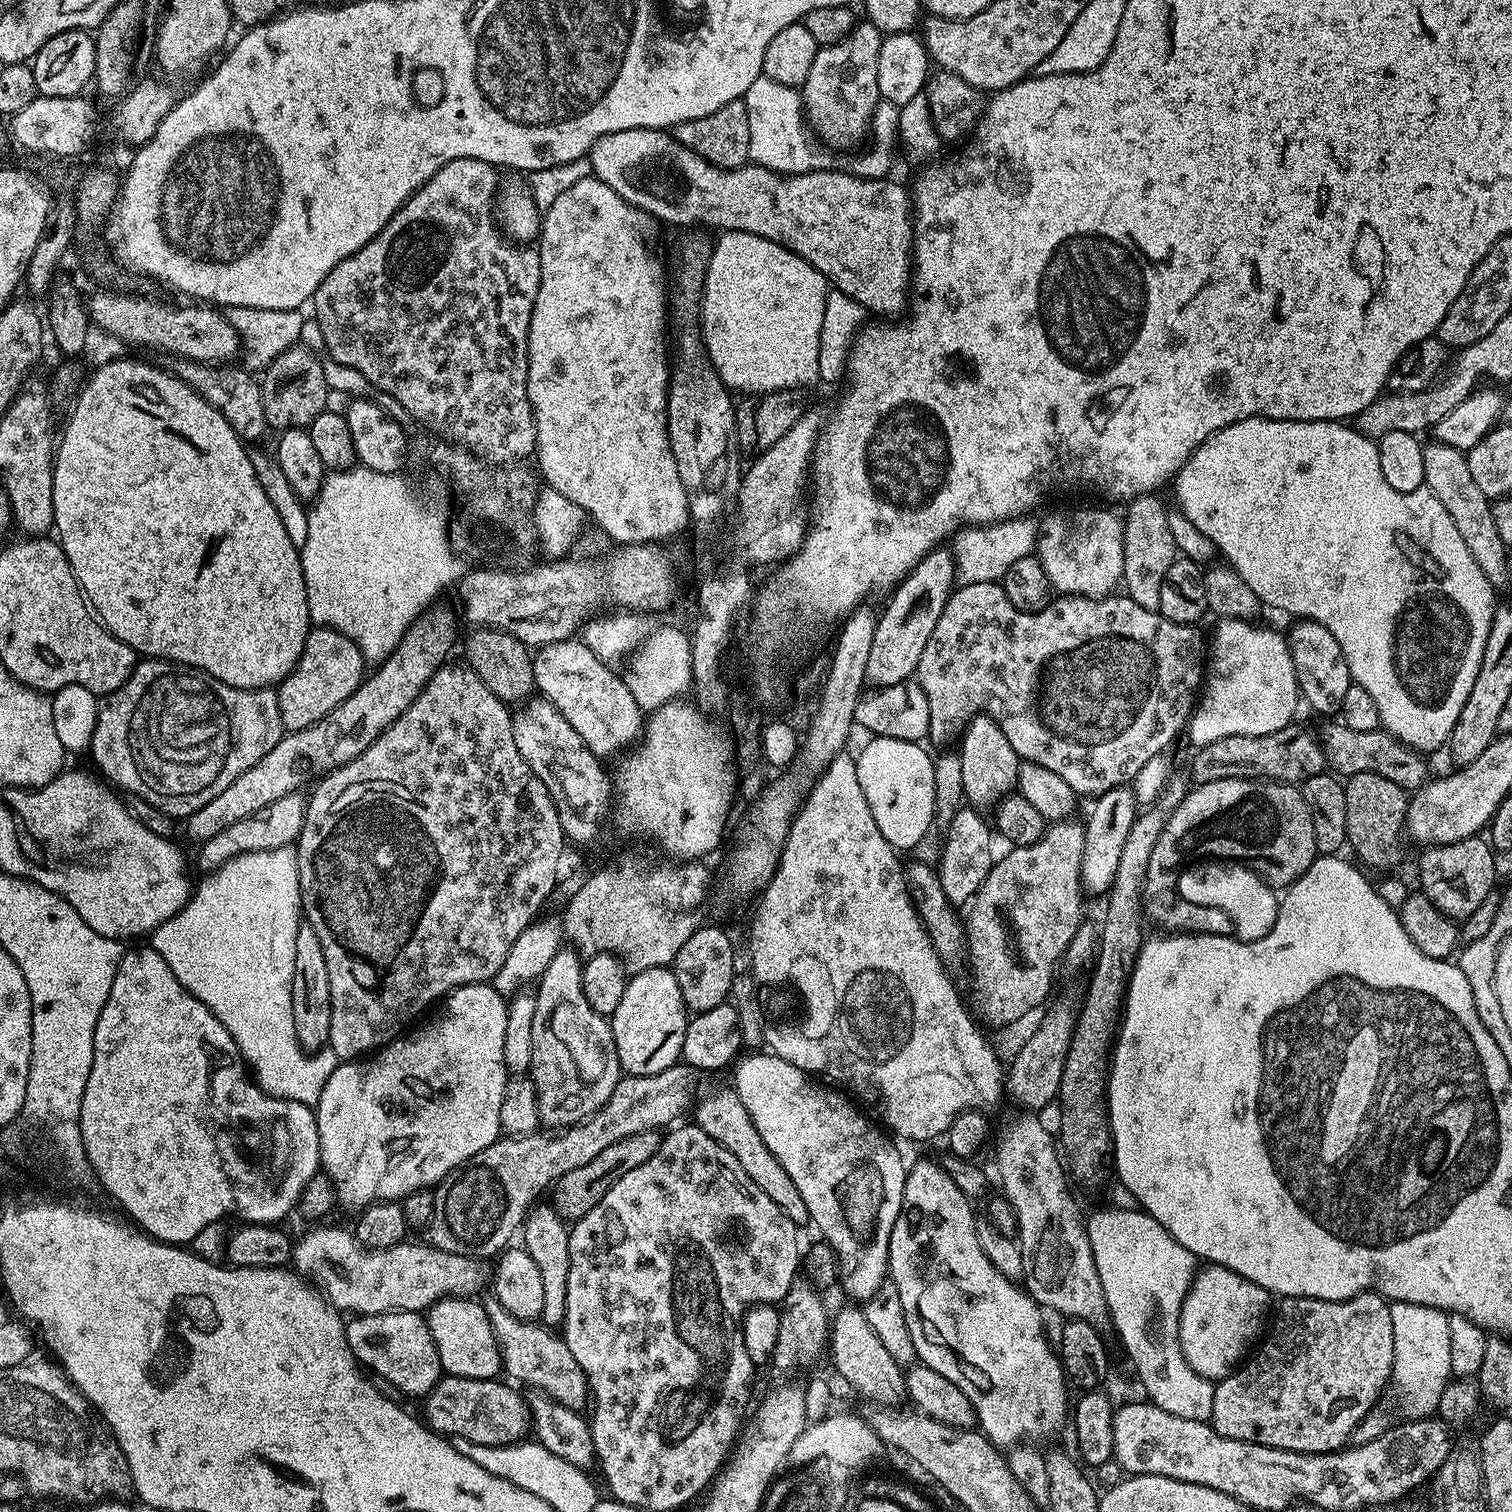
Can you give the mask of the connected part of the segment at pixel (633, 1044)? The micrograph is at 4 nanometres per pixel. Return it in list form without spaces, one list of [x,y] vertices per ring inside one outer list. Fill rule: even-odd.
[[[671,967],[642,968],[635,974],[637,976],[633,980],[631,977],[625,983],[622,1000],[612,1012],[610,1023],[621,1069],[630,1076],[649,1076],[667,1068],[673,1068],[681,1059],[680,1051],[682,1042],[686,1038],[686,1026],[690,1013],[684,1007],[682,990],[678,990],[678,982],[674,978]]]

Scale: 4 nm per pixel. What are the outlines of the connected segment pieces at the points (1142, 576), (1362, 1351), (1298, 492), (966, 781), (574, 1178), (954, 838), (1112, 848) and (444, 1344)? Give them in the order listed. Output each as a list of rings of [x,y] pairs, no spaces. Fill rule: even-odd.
[[[1143,494],[1127,505],[1123,523],[1123,581],[1126,595],[1138,606],[1151,612],[1160,611],[1160,590],[1164,572],[1176,557],[1173,536],[1170,534],[1168,510],[1159,500],[1159,495]]]
[[[1360,1292],[1357,1296],[1352,1296],[1348,1300],[1315,1300],[1314,1298],[1310,1298],[1309,1296],[1285,1296],[1279,1301],[1279,1303],[1280,1305],[1278,1305],[1277,1308],[1275,1305],[1274,1315],[1271,1317],[1270,1320],[1270,1327],[1267,1329],[1266,1335],[1263,1337],[1263,1340],[1265,1339],[1264,1345],[1262,1345],[1262,1340],[1262,1343],[1259,1345],[1259,1347],[1255,1349],[1255,1352],[1257,1351],[1256,1357],[1254,1357],[1254,1352],[1254,1355],[1251,1357],[1251,1359],[1247,1361],[1247,1363],[1243,1365],[1243,1367],[1225,1376],[1223,1380],[1219,1381],[1219,1383],[1216,1384],[1216,1389],[1214,1390],[1214,1400],[1212,1402],[1212,1412],[1210,1415],[1210,1423],[1212,1429],[1220,1436],[1225,1436],[1230,1440],[1245,1440],[1246,1442],[1250,1442],[1251,1444],[1270,1444],[1273,1446],[1283,1446],[1287,1448],[1289,1452],[1307,1452],[1311,1454],[1313,1452],[1334,1452],[1343,1449],[1345,1445],[1347,1445],[1349,1441],[1351,1441],[1348,1439],[1351,1438],[1352,1431],[1354,1431],[1355,1428],[1358,1427],[1359,1424],[1367,1418],[1368,1411],[1370,1411],[1371,1408],[1375,1406],[1376,1399],[1378,1399],[1380,1396],[1380,1391],[1382,1391],[1383,1388],[1385,1391],[1385,1389],[1389,1387],[1390,1381],[1392,1379],[1392,1367],[1394,1366],[1394,1326],[1390,1326],[1389,1301],[1385,1300],[1383,1296],[1379,1296],[1377,1292]]]
[[[1251,416],[1209,436],[1188,461],[1192,464],[1194,523],[1206,538],[1215,542],[1219,555],[1228,558],[1227,563],[1235,568],[1242,582],[1258,594],[1261,605],[1276,604],[1280,596],[1304,603],[1303,615],[1317,620],[1334,634],[1334,642],[1338,642],[1352,675],[1352,683],[1366,690],[1376,707],[1379,727],[1393,739],[1405,746],[1411,745],[1411,740],[1447,741],[1452,724],[1458,722],[1458,714],[1462,714],[1462,706],[1466,706],[1466,698],[1470,698],[1470,690],[1474,690],[1474,678],[1478,678],[1498,597],[1486,574],[1478,570],[1478,562],[1474,562],[1470,550],[1466,550],[1466,542],[1462,542],[1454,518],[1446,514],[1435,494],[1424,486],[1410,493],[1400,493],[1390,486],[1379,466],[1377,441],[1363,436],[1355,427],[1335,420],[1270,420],[1267,416]]]
[[[975,716],[959,737],[958,755],[961,760],[963,799],[969,805],[984,810],[984,807],[995,805],[1017,787],[1016,779],[1022,763],[1019,754],[1006,742],[1006,734],[989,716]]]
[[[656,1130],[627,1136],[606,1146],[606,1150],[602,1150],[598,1158],[586,1162],[586,1166],[578,1166],[578,1170],[570,1170],[570,1174],[556,1181],[550,1192],[550,1197],[552,1196],[550,1204],[556,1215],[564,1222],[580,1220],[603,1198],[606,1190],[610,1190],[614,1181],[622,1178],[622,1174],[634,1170],[634,1166],[642,1166],[642,1162],[649,1160],[659,1148],[661,1139],[661,1133]]]
[[[961,806],[947,821],[948,837],[944,840],[944,849],[940,852],[938,864],[939,887],[949,905],[963,905],[976,892],[978,884],[987,871],[1003,857],[1006,841],[991,823],[980,818],[981,813],[970,806]]]
[[[1128,786],[1111,788],[1108,792],[1095,797],[1091,801],[1092,813],[1088,821],[1083,821],[1084,846],[1080,852],[1078,880],[1088,892],[1105,893],[1116,877],[1120,859],[1125,852],[1125,844],[1132,829],[1132,823],[1138,815],[1138,803],[1133,789]]]
[[[449,1296],[427,1309],[426,1319],[430,1338],[434,1338],[438,1350],[440,1367],[447,1375],[475,1380],[495,1380],[501,1375],[500,1343],[496,1341],[485,1305],[479,1299]]]

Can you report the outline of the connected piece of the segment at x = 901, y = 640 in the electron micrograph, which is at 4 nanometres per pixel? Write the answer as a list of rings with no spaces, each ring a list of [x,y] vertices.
[[[943,547],[933,548],[923,560],[917,562],[912,573],[896,585],[892,595],[883,605],[882,611],[875,617],[874,638],[871,639],[870,654],[867,655],[864,676],[869,685],[899,684],[915,673],[918,658],[922,656],[922,650],[926,646],[934,626],[938,626],[938,618],[946,606],[948,597],[954,591],[954,583],[952,584],[954,568],[946,568],[946,562],[954,562],[954,558],[946,558],[946,550]]]

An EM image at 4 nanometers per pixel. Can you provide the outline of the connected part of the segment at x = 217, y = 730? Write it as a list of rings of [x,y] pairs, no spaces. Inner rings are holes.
[[[144,658],[133,668],[130,678],[125,684],[118,686],[118,690],[109,692],[103,697],[102,703],[97,710],[97,726],[94,727],[90,755],[92,754],[93,762],[100,767],[98,769],[99,775],[105,781],[115,785],[117,789],[123,790],[122,788],[125,788],[129,797],[137,796],[140,799],[144,799],[150,806],[164,811],[166,815],[187,818],[194,815],[196,811],[201,810],[218,794],[221,794],[222,790],[226,790],[240,774],[245,773],[250,766],[254,766],[264,754],[273,750],[281,737],[282,729],[280,727],[278,698],[272,688],[235,688],[234,686],[226,686],[226,682],[218,682],[218,678],[214,678],[210,674],[195,668],[181,666],[170,660]]]

